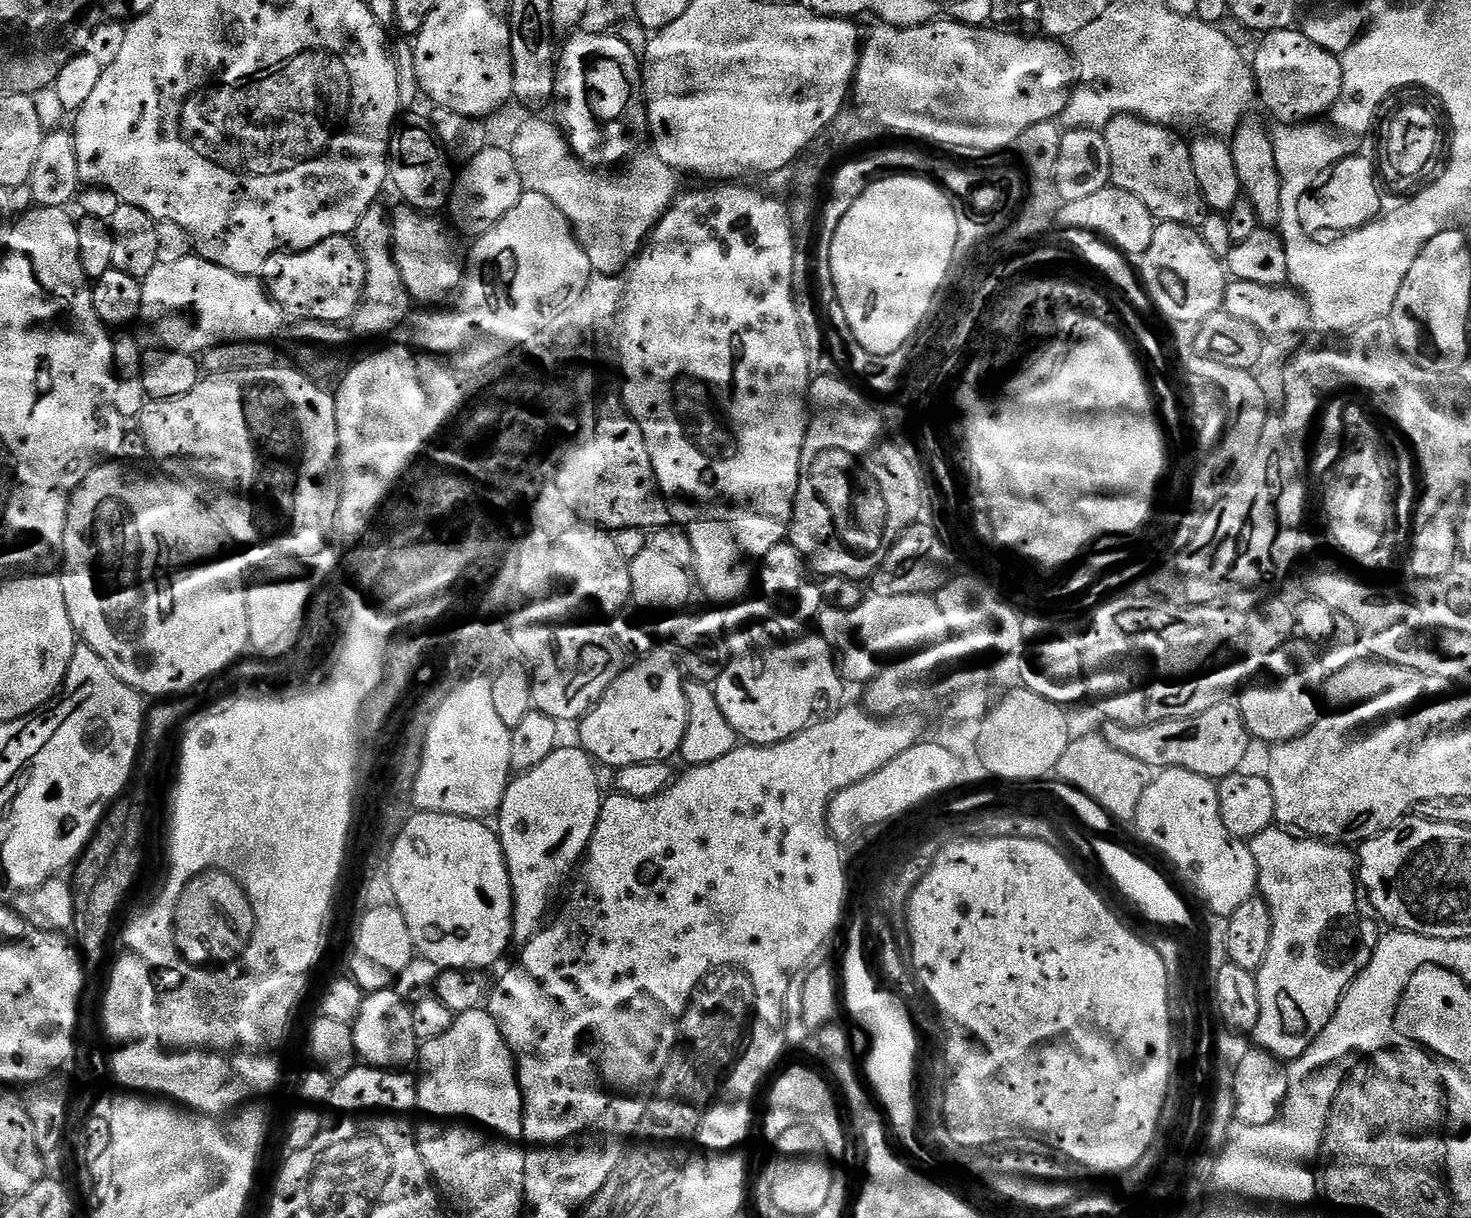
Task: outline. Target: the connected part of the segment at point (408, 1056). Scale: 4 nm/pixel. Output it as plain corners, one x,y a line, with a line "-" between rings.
394,990
369,992
362,1002
362,1010
352,1025
357,1057
365,1065
385,1070
400,1070
418,1056
418,1042
414,1038
414,1018
409,1004

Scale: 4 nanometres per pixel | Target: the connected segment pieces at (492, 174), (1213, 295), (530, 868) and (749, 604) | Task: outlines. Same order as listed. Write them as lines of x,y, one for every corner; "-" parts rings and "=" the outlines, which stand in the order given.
486,147
459,169
452,185
452,194
448,197
446,212
452,215
451,223
456,223
455,231
461,237
475,238
486,234
514,206
518,206
518,198
522,198
524,183
518,174
518,166
514,166
512,153
506,149
=
1157,223
1154,230
1154,239
1150,242
1150,250
1139,257
1138,276
1142,281
1142,287
1147,292
1152,303
1156,305
1156,311
1163,316
1165,321
1176,324
1193,324
1199,326
1206,318
1210,318
1215,312
1224,307
1224,295
1230,283
1229,273
1222,263
1221,257
1210,250
1203,240
1201,233
1195,227
1187,224
=
557,746
550,754
550,758
538,762
534,770
519,773
503,792
504,797
500,803
498,835
508,863
508,873
514,894
512,938
520,946
527,944
540,931
542,921
545,919
543,916
547,914
556,891
563,886
564,879
568,875
571,877
574,869
583,861
600,813
602,795
600,796
600,780
596,777
596,771
598,771
596,761
579,746
564,747
=
741,599
724,612
728,658
724,672
714,681
714,691
718,706
722,706
722,714
726,714
726,722
734,726
741,741
752,746
771,746
797,736
817,717
831,718
839,712
845,703
846,684
841,677
832,645
824,641
819,631
807,632
804,629
807,627
795,616
785,614
767,599
752,599

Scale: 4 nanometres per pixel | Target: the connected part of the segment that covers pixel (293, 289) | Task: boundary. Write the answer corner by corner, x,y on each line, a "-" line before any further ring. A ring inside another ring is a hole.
335,236
305,252
285,250
266,258
260,276
272,299
289,317
343,325
351,321
366,286
366,266
352,236

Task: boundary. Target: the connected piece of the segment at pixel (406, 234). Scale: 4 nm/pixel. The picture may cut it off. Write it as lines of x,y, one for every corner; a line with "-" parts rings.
400,206
397,212
391,213
391,218
394,262
398,262
398,272
402,274
402,282
406,282
406,290
413,301
420,303
421,300
424,303
421,305
443,305
447,301
444,299
448,295
451,297
459,293
460,285
464,283
466,260
462,252
460,256
460,248
456,245
457,237
447,223
444,225
442,221
436,220
440,218
417,212
414,208

